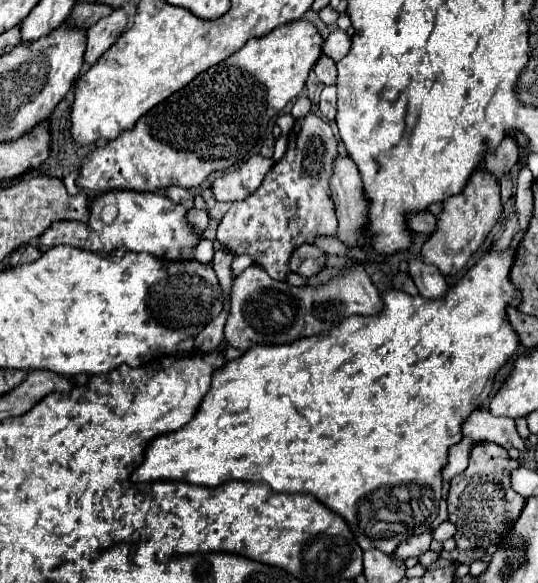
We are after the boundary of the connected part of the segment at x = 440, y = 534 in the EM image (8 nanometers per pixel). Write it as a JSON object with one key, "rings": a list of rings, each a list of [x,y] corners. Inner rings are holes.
{"rings":[[[444,521],[444,523],[440,523],[440,525],[434,529],[434,539],[442,543],[442,541],[454,537],[454,533],[456,533],[456,527],[454,527],[450,521]]]}

